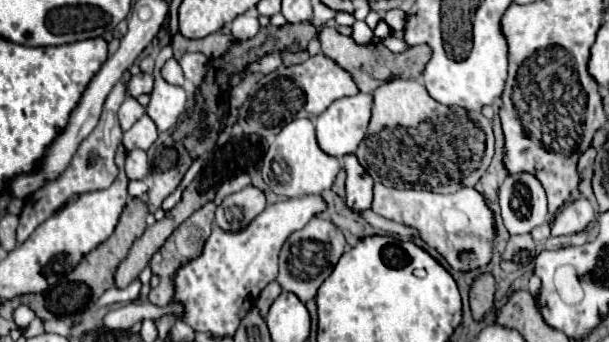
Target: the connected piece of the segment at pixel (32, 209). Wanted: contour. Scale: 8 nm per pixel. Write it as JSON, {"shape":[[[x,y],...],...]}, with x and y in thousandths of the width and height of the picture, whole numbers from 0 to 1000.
{"shape":[[[192,243],[182,260],[182,272],[179,272],[179,284],[176,284],[176,295],[169,307],[169,330],[166,330],[166,348],[163,348],[159,371],[146,389],[146,401],[140,401],[133,412],[133,424],[126,430],[126,442],[120,453],[120,471],[113,477],[113,488],[94,523],[77,529],[64,558],[57,558],[48,576],[48,588],[41,588],[41,605],[38,605],[34,629],[31,629],[31,670],[28,670],[28,705],[31,711],[38,711],[61,670],[61,658],[67,658],[100,599],[107,599],[117,570],[182,547],[182,535],[192,518],[192,482],[189,482],[186,459],[189,459],[189,442],[192,442],[192,430],[199,418],[199,371],[195,371],[195,354],[192,354],[192,319],[205,295],[205,284],[209,284],[205,249]]]}

